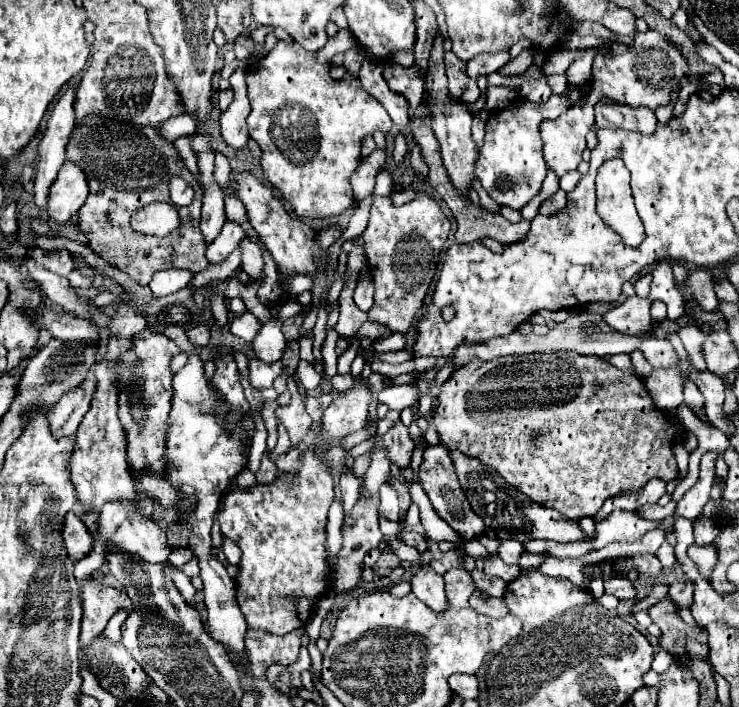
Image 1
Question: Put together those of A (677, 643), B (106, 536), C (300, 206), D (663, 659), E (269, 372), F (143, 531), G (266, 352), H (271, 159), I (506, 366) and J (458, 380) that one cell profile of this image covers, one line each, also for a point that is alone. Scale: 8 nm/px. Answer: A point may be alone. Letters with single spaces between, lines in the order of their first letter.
A
B F
C H
D
E
G
I J

